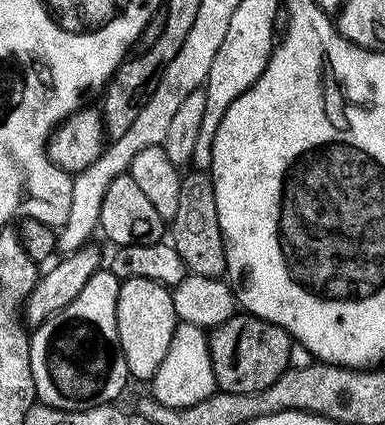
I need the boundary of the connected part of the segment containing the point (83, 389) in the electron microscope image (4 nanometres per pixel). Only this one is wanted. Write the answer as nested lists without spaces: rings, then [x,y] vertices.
[[[100,267],[96,273],[81,287],[81,293],[69,307],[53,315],[45,323],[34,326],[29,340],[31,346],[29,367],[35,384],[35,396],[40,402],[54,409],[96,409],[98,405],[109,405],[118,402],[123,388],[129,382],[127,364],[119,352],[117,335],[117,295],[121,280],[111,273],[110,268]]]

